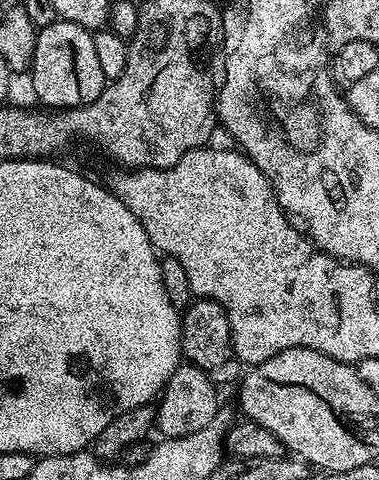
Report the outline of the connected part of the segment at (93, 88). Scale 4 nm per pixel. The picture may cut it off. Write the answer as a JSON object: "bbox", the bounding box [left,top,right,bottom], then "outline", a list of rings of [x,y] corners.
{"bbox":[30,19,105,110],"outline":[[[56,19],[55,23],[38,29],[30,76],[36,98],[48,104],[51,110],[84,108],[86,104],[92,104],[105,87],[92,33],[68,20]]]}

